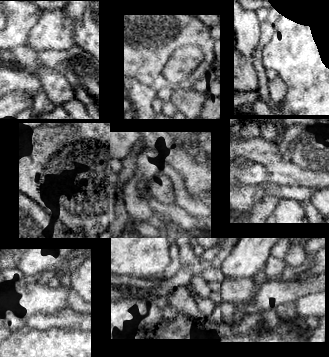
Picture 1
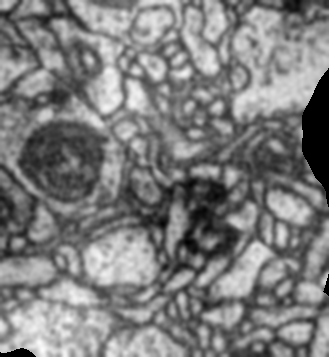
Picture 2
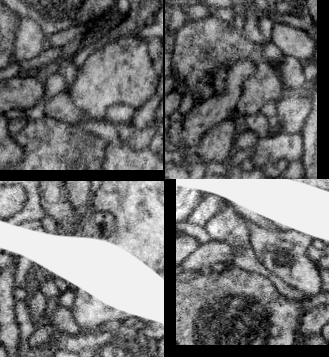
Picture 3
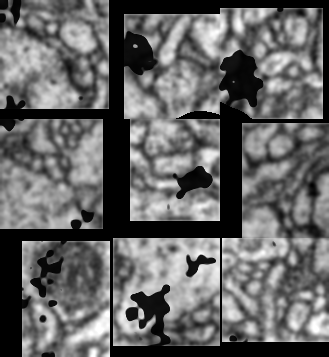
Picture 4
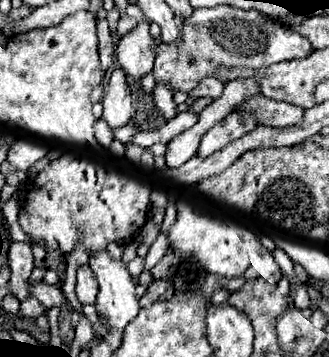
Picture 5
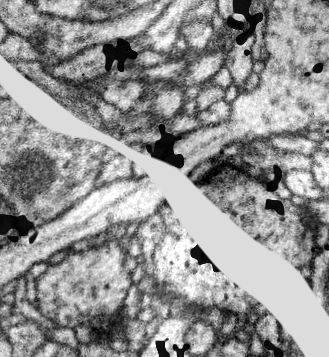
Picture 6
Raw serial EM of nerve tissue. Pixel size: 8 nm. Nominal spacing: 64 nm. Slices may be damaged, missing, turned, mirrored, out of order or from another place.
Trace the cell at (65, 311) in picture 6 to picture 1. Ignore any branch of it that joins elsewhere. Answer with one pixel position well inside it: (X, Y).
(137, 245)

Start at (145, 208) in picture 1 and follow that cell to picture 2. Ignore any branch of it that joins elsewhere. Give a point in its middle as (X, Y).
(149, 193)

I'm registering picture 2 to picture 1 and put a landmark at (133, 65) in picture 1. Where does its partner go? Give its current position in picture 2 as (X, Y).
(102, 22)

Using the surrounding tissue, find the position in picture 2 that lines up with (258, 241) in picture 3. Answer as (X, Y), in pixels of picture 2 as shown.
(71, 46)

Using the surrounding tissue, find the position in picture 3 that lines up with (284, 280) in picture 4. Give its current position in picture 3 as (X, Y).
(26, 266)

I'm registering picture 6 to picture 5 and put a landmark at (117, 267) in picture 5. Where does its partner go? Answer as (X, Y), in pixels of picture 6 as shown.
(171, 316)

